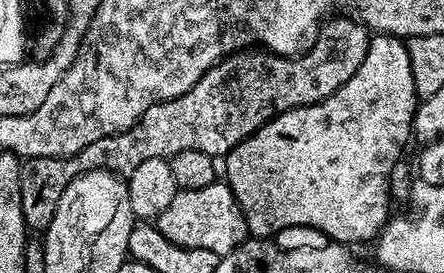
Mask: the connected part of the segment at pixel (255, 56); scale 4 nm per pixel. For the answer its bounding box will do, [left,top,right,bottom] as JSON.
[21,17,371,232]

